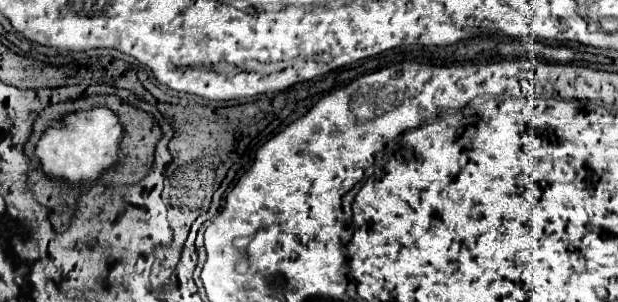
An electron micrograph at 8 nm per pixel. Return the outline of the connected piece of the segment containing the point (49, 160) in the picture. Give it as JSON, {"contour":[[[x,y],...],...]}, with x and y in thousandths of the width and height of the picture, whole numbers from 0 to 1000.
{"contour":[[[150,358],[147,371],[125,371],[102,391],[99,424],[79,424],[60,470],[60,523],[83,589],[105,589],[115,609],[157,596],[170,556],[189,536],[199,417],[176,358]]]}

